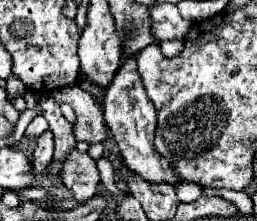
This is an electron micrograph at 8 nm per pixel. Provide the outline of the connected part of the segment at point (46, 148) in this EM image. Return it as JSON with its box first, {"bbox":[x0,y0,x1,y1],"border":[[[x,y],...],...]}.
{"bbox":[33,129,53,185],"border":[[[47,129],[39,139],[37,139],[37,147],[33,153],[33,165],[35,165],[35,185],[41,181],[45,167],[51,163],[53,159],[53,133]]]}

